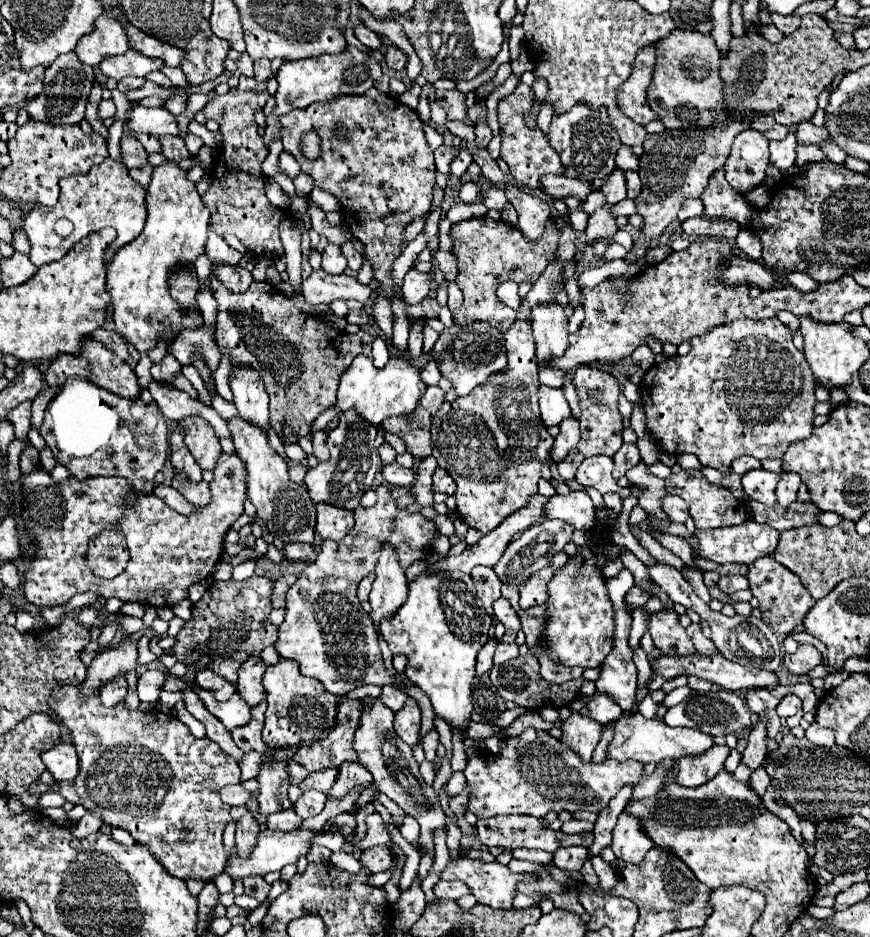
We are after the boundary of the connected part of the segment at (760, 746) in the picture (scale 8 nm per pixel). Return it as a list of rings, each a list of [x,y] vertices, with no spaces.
[[[759,718],[757,724],[751,728],[747,738],[747,748],[743,752],[743,762],[755,770],[763,764],[763,758],[767,754],[767,720]]]

